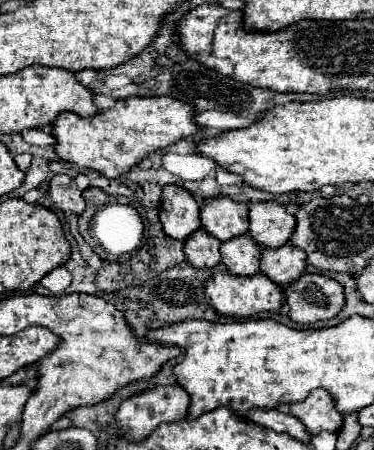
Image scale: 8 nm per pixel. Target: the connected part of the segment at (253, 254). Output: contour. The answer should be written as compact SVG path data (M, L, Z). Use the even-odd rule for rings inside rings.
M237 236L221 244L221 262L235 276L251 276L259 272L261 246L249 236Z

